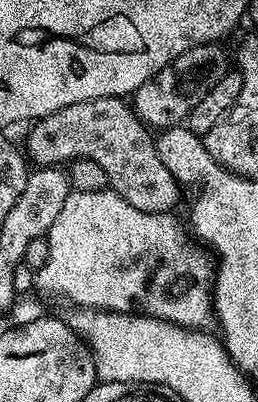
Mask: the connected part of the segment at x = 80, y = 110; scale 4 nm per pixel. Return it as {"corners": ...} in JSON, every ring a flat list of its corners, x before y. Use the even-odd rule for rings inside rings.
{"corners":[[95,98,94,100,86,100,85,102,75,102,70,104,66,108,58,108,58,112,50,112,45,118,37,118,31,123,32,131,28,134,28,150,26,146,26,154,35,165,40,168,56,168,65,162,65,164,71,164,76,161,77,158,89,158,94,160,94,164,98,164,102,168,102,172,106,172,108,177,108,185,116,193,120,194,130,204,134,204,134,208,138,208,142,212,150,212,151,214,167,214,175,211,176,205,180,202,180,189,182,189,181,183,170,172,170,168,166,168,166,164,162,164,162,156,158,156,156,151,156,138,153,131,149,129,145,123,140,121,139,114,131,105,127,106,127,101,124,98]]}

